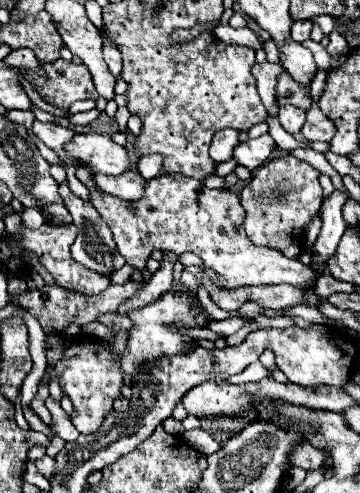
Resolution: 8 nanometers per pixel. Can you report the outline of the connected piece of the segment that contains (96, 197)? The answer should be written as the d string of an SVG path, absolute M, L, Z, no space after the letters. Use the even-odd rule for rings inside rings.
M155 176L145 184L143 196L135 202L103 192L91 192L91 204L109 226L119 254L137 270L145 270L153 250L159 250L197 254L203 264L217 274L223 290L257 284L293 284L303 288L313 278L309 266L303 266L299 260L291 260L273 248L255 246L247 238L243 230L245 210L239 196L231 190L211 190L187 176Z

